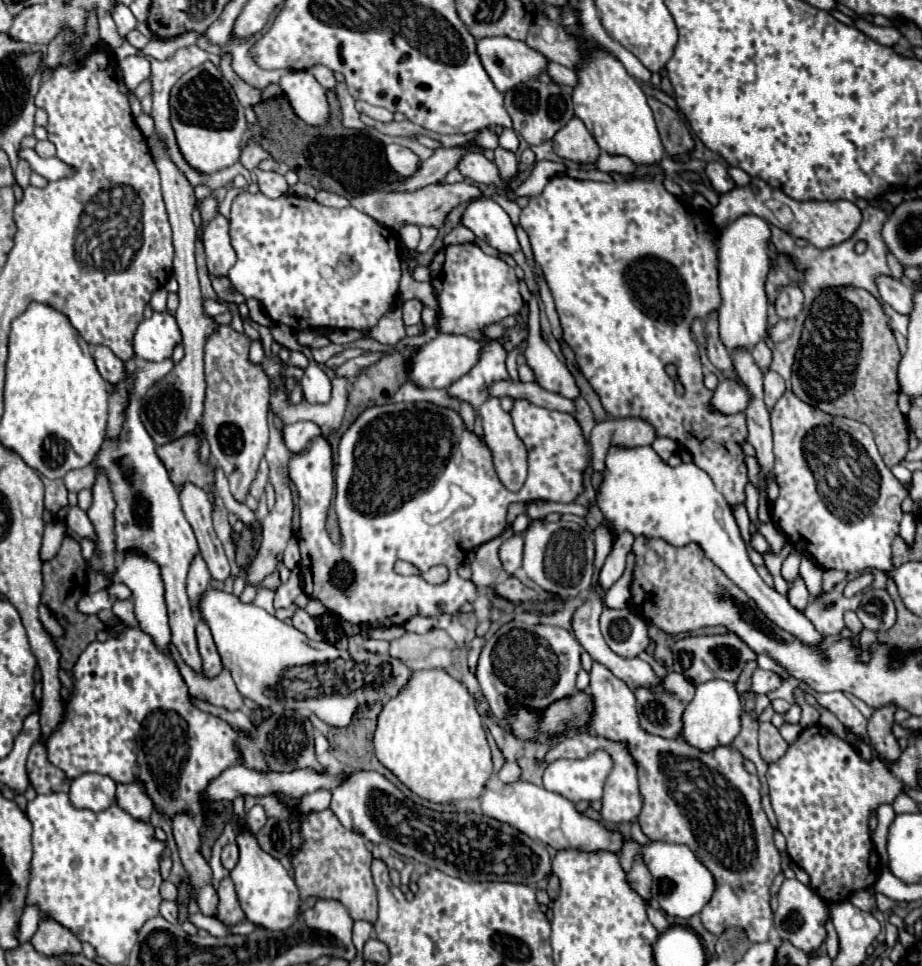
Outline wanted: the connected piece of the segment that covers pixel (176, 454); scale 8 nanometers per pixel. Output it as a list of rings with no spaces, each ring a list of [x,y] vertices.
[[[182,436],[180,440],[174,440],[156,450],[176,490],[180,490],[184,482],[192,482],[194,486],[200,488],[214,482],[214,466],[202,464],[198,460],[196,450],[198,450],[198,440],[194,436]]]

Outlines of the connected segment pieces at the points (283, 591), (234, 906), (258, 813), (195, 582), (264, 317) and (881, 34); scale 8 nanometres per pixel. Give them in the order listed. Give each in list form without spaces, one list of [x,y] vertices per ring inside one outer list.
[[[296,567],[292,570],[288,581],[280,586],[278,592],[275,592],[274,606],[276,608],[288,608],[301,593],[303,593],[303,579],[299,568]]]
[[[224,878],[218,886],[218,914],[217,918],[229,925],[236,925],[247,921],[246,916],[237,899],[234,882],[230,878]]]
[[[254,806],[248,814],[246,814],[246,822],[248,822],[248,828],[252,830],[260,830],[266,822],[266,814],[264,814],[264,808],[262,806]]]
[[[196,556],[192,566],[190,566],[188,582],[186,582],[186,592],[188,592],[188,598],[192,602],[194,614],[200,614],[200,610],[196,610],[196,602],[200,602],[200,594],[204,594],[208,584],[210,584],[210,572],[208,572],[204,560],[200,556]]]
[[[248,299],[246,301],[246,305],[249,309],[249,318],[262,325],[271,328],[274,322],[272,319],[267,315],[267,313],[264,311],[263,307],[259,303],[259,301],[255,299]]]
[[[856,20],[856,28],[860,28],[860,31],[876,42],[880,42],[882,46],[893,47],[902,38],[900,30],[896,30],[896,28],[874,26],[874,24],[868,24],[864,20]]]

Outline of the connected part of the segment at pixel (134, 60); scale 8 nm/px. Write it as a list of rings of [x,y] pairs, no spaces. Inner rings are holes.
[[[128,56],[120,62],[120,68],[124,72],[124,84],[134,90],[140,82],[144,82],[150,76],[150,64],[142,56]]]

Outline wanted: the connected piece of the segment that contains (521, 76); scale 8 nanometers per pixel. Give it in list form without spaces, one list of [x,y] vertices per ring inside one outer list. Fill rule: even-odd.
[[[502,36],[502,38],[480,38],[476,42],[476,52],[480,54],[480,62],[482,62],[484,70],[488,72],[488,76],[492,78],[494,86],[500,92],[506,92],[506,90],[514,88],[516,84],[538,76],[540,72],[544,72],[544,68],[548,64],[548,60],[542,54],[528,48],[526,42],[512,40],[512,38],[506,38],[506,36]]]

